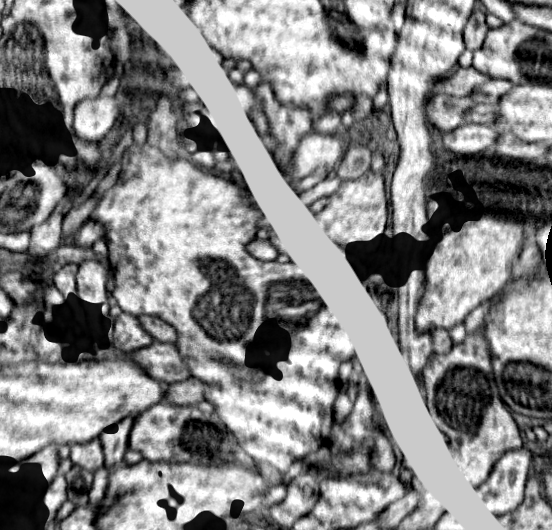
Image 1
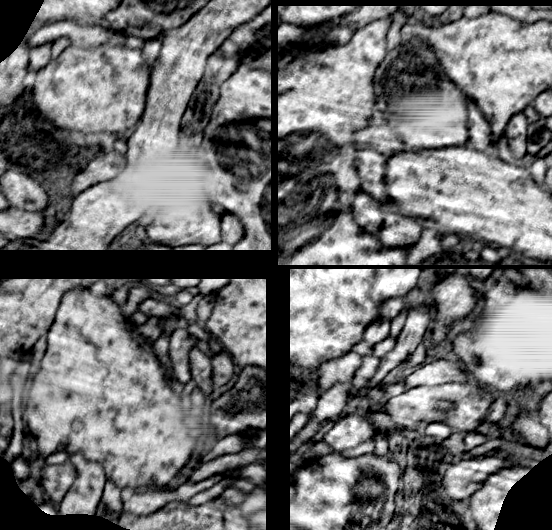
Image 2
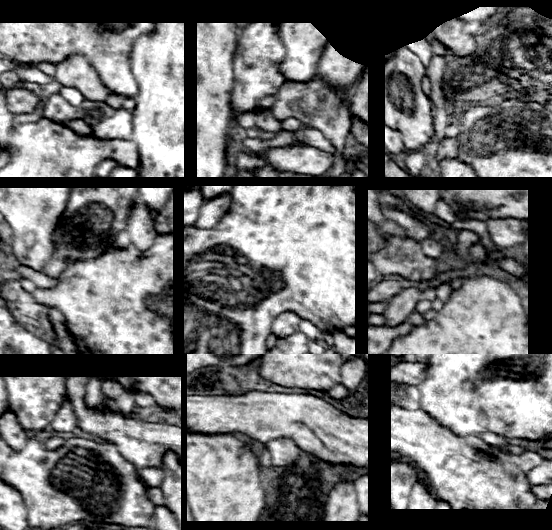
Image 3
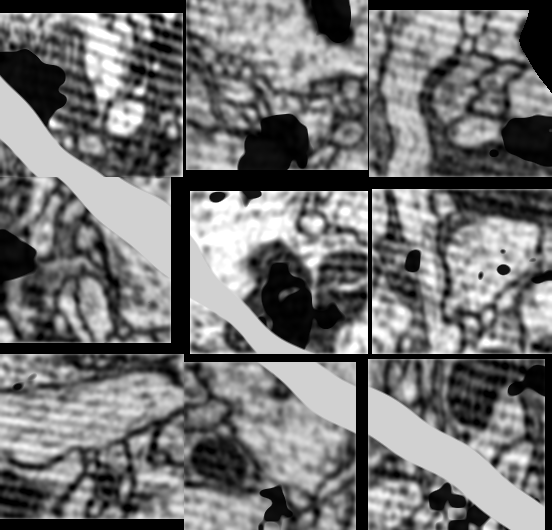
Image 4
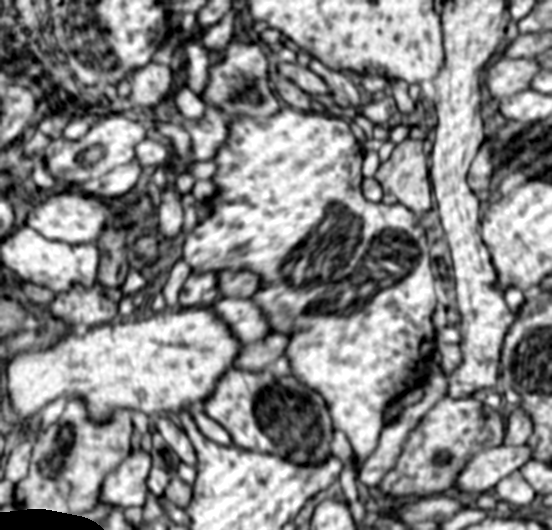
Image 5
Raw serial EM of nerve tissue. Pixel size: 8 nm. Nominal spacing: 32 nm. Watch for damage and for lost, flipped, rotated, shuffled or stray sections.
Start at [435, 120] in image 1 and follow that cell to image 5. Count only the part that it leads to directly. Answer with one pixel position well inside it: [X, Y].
[507, 77]

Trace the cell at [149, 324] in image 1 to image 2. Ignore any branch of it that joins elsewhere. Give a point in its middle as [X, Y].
[368, 215]

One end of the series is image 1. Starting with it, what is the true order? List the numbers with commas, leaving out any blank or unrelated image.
1, 4, 3, 5, 2

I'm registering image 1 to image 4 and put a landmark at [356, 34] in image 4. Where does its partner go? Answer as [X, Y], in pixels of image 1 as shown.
[368, 45]

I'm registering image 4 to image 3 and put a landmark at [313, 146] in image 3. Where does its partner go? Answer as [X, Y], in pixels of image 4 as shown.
[75, 295]

